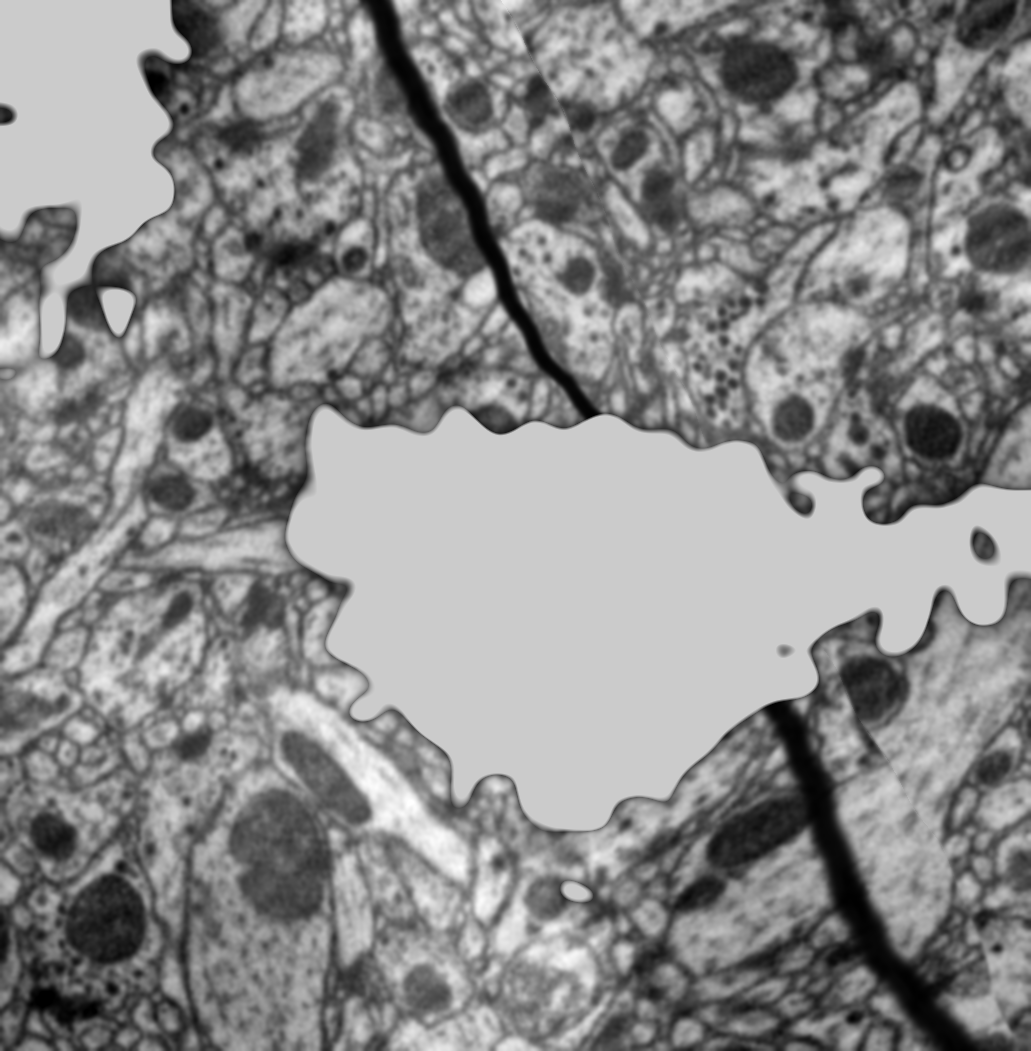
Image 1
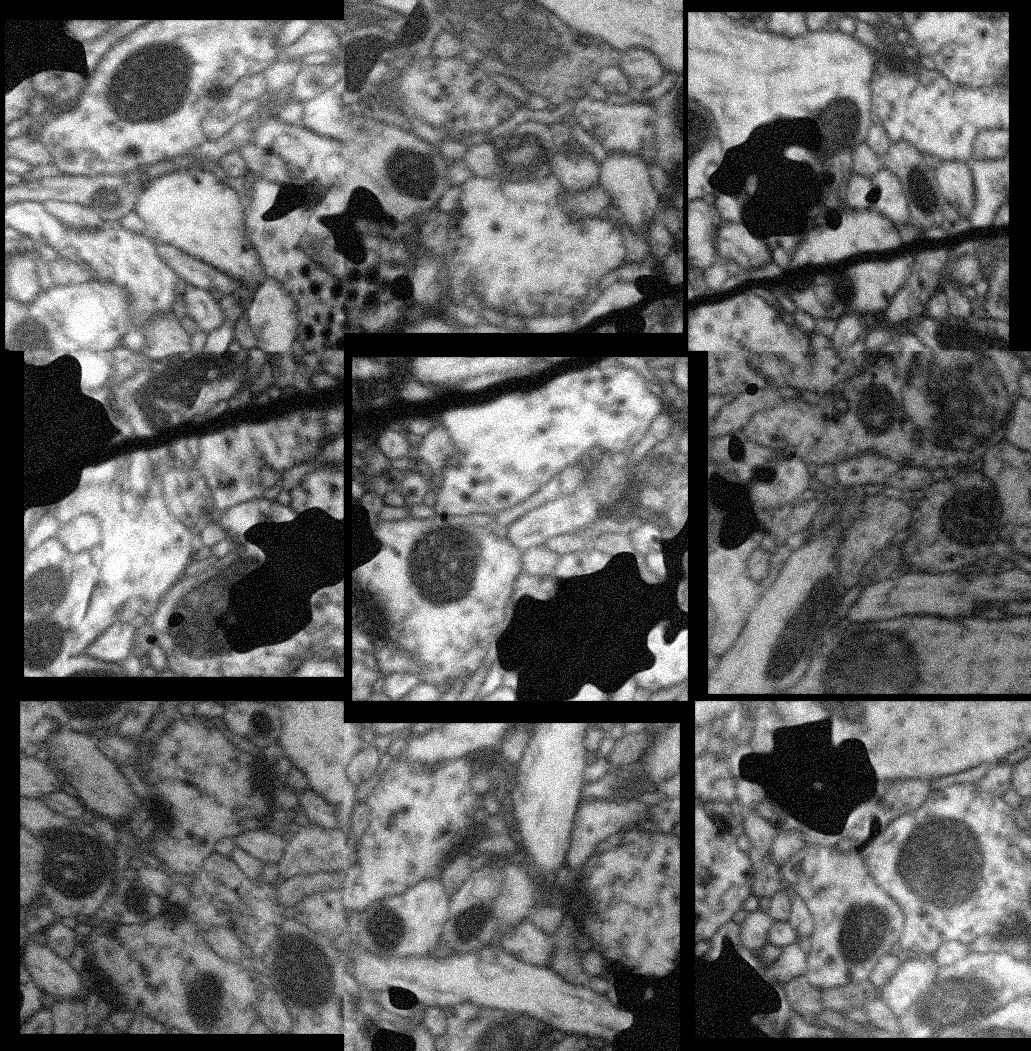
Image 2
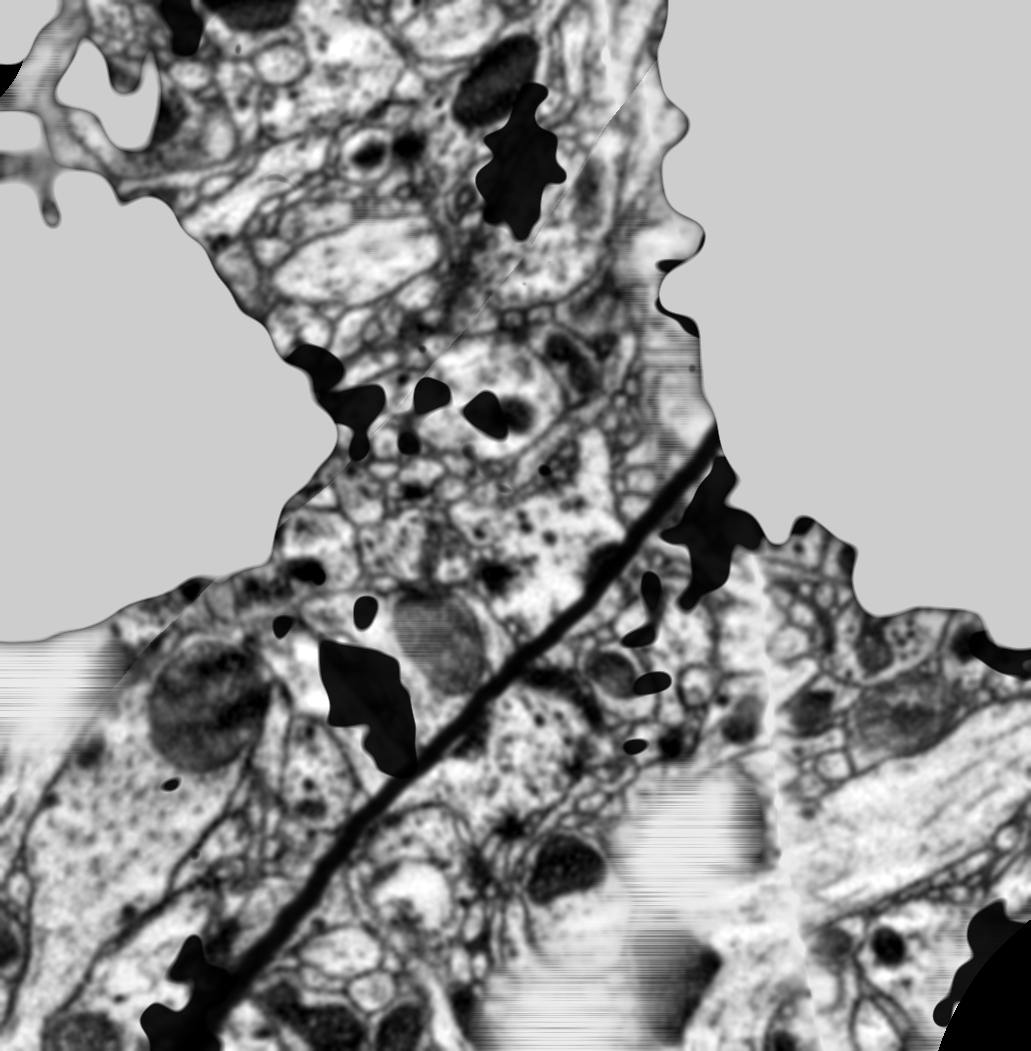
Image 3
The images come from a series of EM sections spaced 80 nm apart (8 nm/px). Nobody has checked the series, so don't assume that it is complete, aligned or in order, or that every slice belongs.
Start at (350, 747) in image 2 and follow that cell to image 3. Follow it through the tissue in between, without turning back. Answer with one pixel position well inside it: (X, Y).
(419, 294)

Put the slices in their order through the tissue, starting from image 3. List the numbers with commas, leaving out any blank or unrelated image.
3, 1, 2

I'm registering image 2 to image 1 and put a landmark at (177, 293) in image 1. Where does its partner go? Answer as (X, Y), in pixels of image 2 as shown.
(295, 898)

